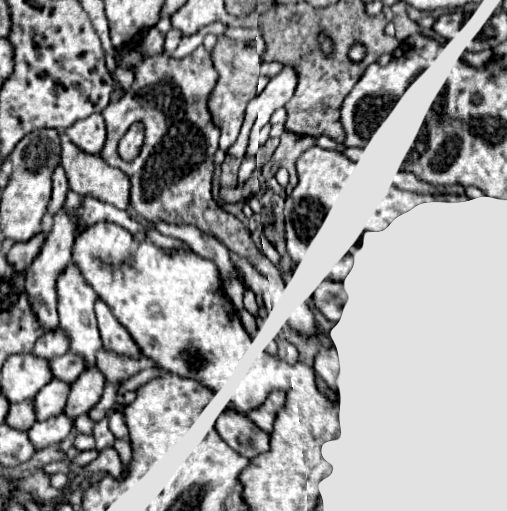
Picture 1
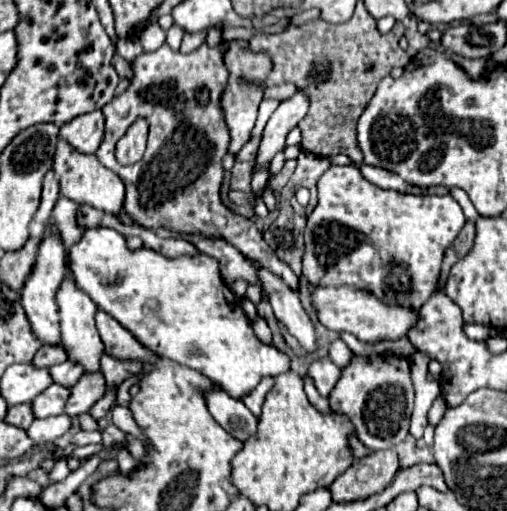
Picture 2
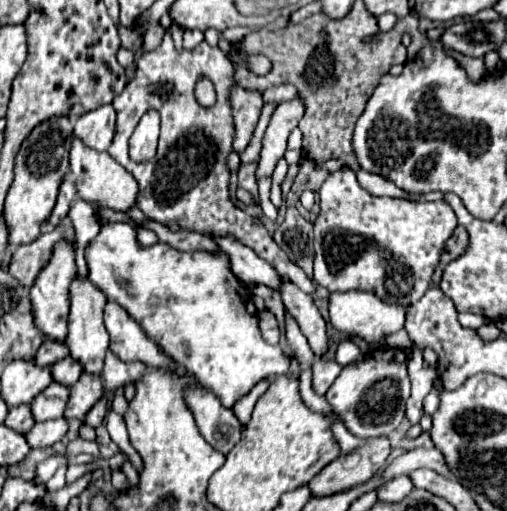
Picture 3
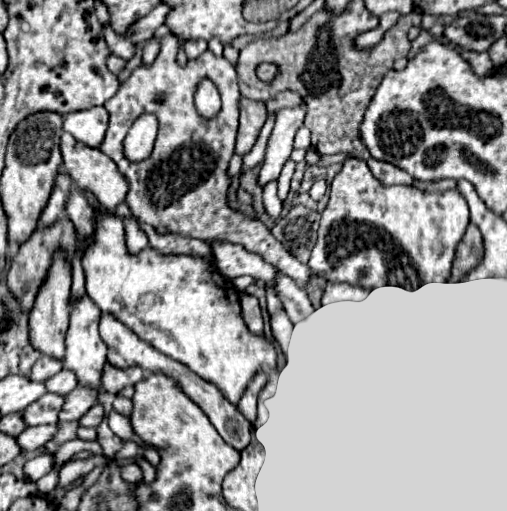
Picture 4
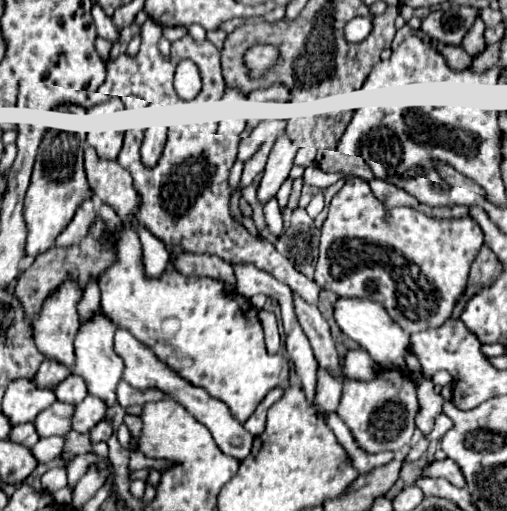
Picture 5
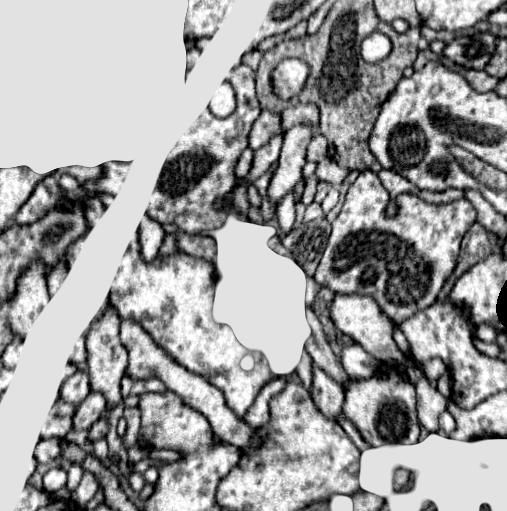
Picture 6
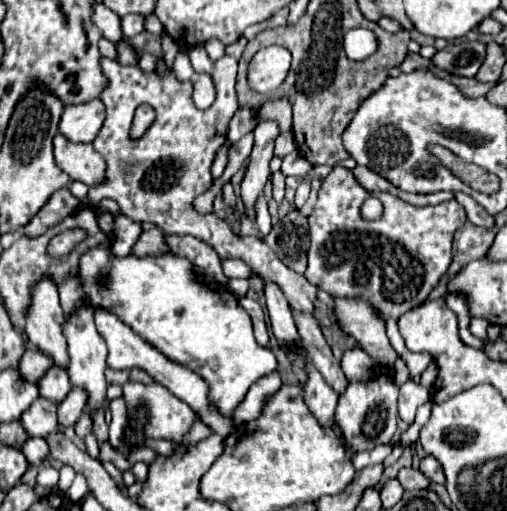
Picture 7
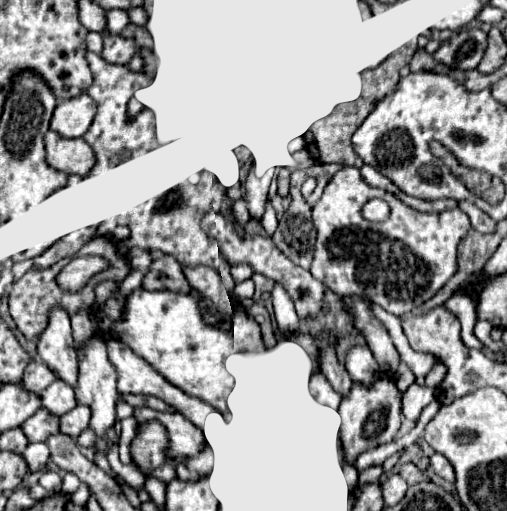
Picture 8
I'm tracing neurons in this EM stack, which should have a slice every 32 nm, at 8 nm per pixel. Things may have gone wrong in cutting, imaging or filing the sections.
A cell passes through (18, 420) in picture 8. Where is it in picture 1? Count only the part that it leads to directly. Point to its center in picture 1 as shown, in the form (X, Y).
(22, 377)

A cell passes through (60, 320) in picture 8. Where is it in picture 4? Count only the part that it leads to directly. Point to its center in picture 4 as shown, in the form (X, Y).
(49, 318)

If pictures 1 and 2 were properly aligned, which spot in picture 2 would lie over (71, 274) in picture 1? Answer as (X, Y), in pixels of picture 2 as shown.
(67, 285)

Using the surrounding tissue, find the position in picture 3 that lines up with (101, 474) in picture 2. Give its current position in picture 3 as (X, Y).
(95, 485)

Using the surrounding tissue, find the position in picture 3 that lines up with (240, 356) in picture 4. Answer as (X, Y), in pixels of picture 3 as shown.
(249, 366)

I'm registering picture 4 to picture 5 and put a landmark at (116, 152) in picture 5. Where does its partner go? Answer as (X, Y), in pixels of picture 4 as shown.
(97, 139)

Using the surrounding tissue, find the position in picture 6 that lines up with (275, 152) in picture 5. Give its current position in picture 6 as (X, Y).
(288, 146)

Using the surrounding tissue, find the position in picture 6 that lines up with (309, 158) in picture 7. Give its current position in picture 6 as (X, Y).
(340, 164)

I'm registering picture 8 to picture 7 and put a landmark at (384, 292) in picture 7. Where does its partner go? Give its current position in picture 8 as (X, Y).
(388, 292)

